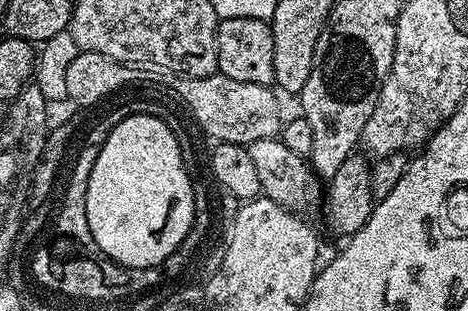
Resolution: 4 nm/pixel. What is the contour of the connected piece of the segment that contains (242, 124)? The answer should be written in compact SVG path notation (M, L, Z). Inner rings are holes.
M217 73L203 78L174 76L169 89L182 97L182 102L190 109L195 124L208 137L214 138L215 143L231 142L247 147L256 140L278 138L284 125L282 110L278 107L279 95L268 86L243 84L240 80L231 80L228 76Z

